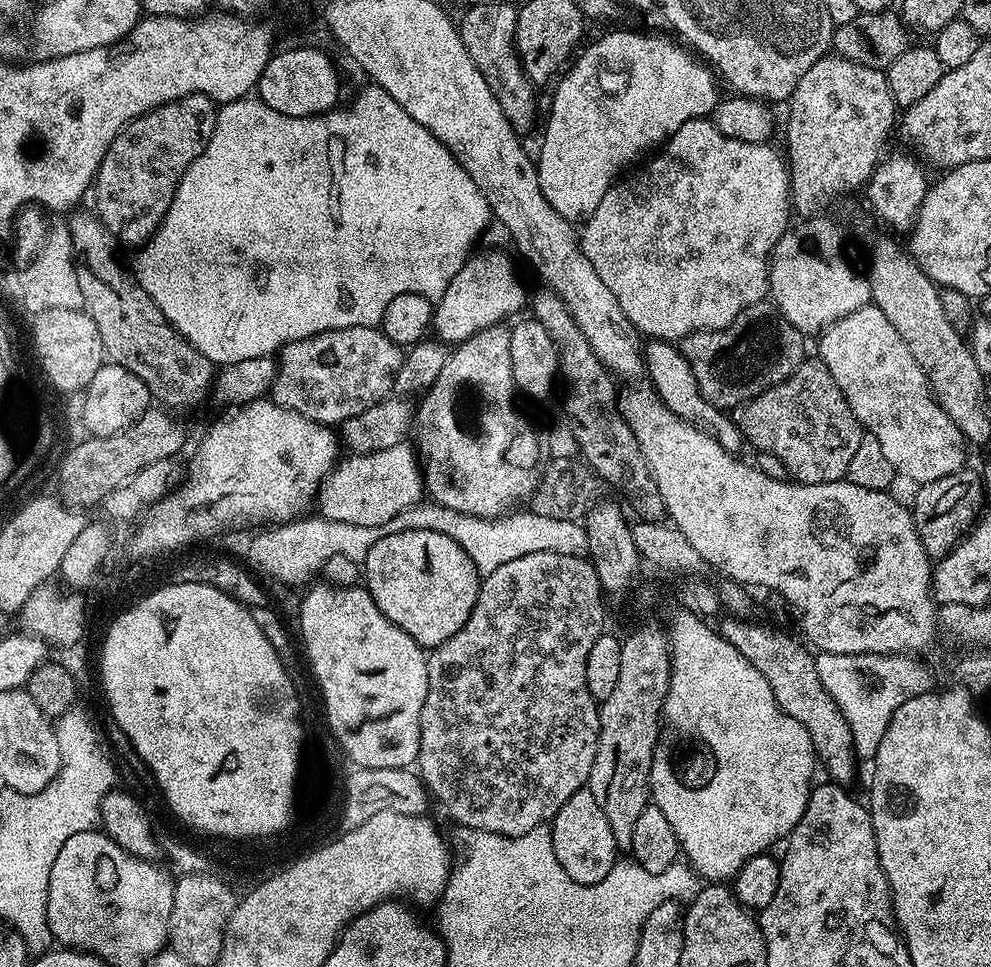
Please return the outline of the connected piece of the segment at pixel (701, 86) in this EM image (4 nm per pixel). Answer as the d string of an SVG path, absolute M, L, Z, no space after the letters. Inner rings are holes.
M608 32L598 37L584 53L581 51L555 81L556 93L552 96L552 109L548 112L548 125L540 144L538 167L542 194L546 194L546 202L550 202L562 218L573 222L587 220L625 170L659 149L680 127L686 126L686 122L711 117L720 103L722 92L716 89L717 73L699 55L668 36L659 36L656 32Z

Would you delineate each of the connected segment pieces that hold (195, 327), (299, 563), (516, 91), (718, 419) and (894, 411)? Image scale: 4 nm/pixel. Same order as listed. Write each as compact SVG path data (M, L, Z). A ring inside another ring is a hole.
M375 86L367 87L353 98L352 104L346 105L345 108L337 106L331 112L322 112L319 116L282 114L278 110L270 110L270 106L266 106L259 98L232 100L228 104L219 105L216 113L214 134L210 138L206 150L202 154L198 154L198 158L188 167L186 174L182 174L180 185L170 202L170 210L166 210L163 222L158 226L155 234L148 239L147 244L137 251L140 253L136 256L136 268L134 267L136 281L140 283L142 290L146 290L146 294L150 294L150 298L154 298L158 310L162 310L162 314L166 314L166 318L170 323L207 360L212 361L213 365L223 366L225 364L233 364L234 362L243 362L245 358L272 356L279 353L280 349L290 342L301 340L302 338L310 338L314 334L322 334L330 328L349 328L350 326L377 327L380 319L386 314L386 306L390 306L390 302L394 302L394 298L398 298L398 294L413 292L414 294L422 294L422 298L433 302L440 300L442 294L446 294L446 286L450 286L450 282L454 282L454 274L458 274L458 270L462 270L462 266L468 260L470 253L473 251L472 243L483 234L488 220L491 221L493 219L492 210L488 207L482 190L478 190L478 186L474 186L474 178L470 178L470 174L466 174L466 170L462 170L462 166L450 155L448 148L442 146L442 142L438 142L438 138L434 138L434 134L430 134L430 130L426 130L426 126L414 122L414 118L410 118L410 114L406 114L406 110L402 110L402 106L398 106L398 102L394 102L394 98L390 98L390 94L386 94L386 90Z
M304 516L257 531L260 533L251 540L248 546L248 560L251 564L249 564L249 567L255 573L260 572L284 584L300 584L307 580L311 572L316 571L317 573L330 558L344 557L350 558L357 564L363 563L366 554L370 552L371 546L392 534L392 528L388 528L386 523L381 524L381 526L357 526L348 522L334 522L332 519L321 516L310 517Z
M481 2L464 13L464 17L459 17L458 27L470 58L474 58L474 66L482 70L486 86L490 86L494 98L498 98L498 106L502 106L502 114L506 114L512 129L517 134L525 134L536 120L537 89L525 74L520 55L516 53L517 9L508 4Z
M649 339L643 345L643 350L647 383L652 391L660 397L662 403L670 410L674 410L674 414L678 414L678 418L682 418L693 424L698 430L702 430L702 434L710 434L710 438L714 438L714 442L718 442L718 446L722 446L730 453L739 453L741 451L739 448L745 447L746 441L737 421L733 417L731 420L728 417L731 415L725 409L710 406L710 402L706 402L706 398L702 398L702 390L698 390L698 378L694 378L694 370L690 370L690 362L686 362L679 347L671 340Z
M875 306L862 310L854 310L854 314L846 314L838 322L819 333L820 352L818 358L834 374L834 382L838 382L838 390L846 398L853 414L860 419L860 423L867 435L878 438L878 446L886 454L890 466L894 466L897 477L905 476L913 480L913 485L929 484L938 478L946 478L950 474L961 471L964 464L964 435L950 422L950 418L936 404L936 399L928 388L926 374L922 374L922 366L914 362L914 354L910 354L906 342L902 342L898 330L886 322L886 314Z

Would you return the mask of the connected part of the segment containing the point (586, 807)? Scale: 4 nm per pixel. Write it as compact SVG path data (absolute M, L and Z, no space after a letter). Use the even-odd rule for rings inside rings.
M585 786L579 788L573 796L558 810L558 814L550 821L554 854L566 870L566 874L579 884L597 884L610 874L610 870L618 862L618 849L614 842L613 831L610 830L606 817L598 806L597 799Z

